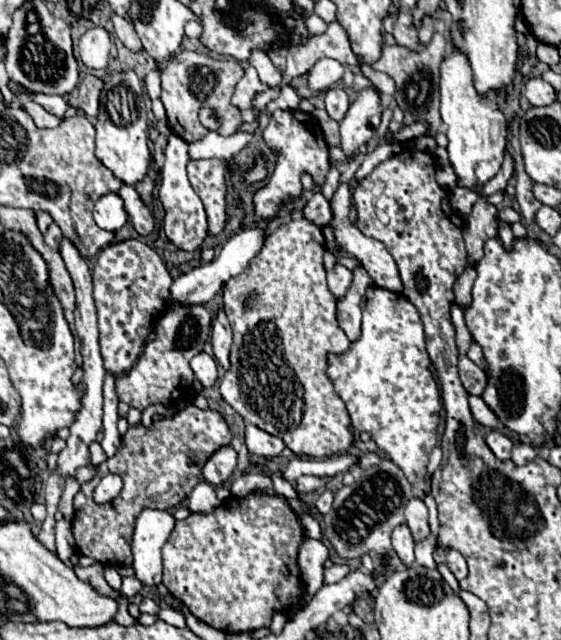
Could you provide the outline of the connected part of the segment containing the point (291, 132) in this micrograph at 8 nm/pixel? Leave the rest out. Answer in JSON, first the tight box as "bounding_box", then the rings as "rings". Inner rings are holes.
{"bounding_box":[253,109,329,219],"rings":[[[277,109],[273,113],[269,125],[263,131],[263,139],[267,143],[267,147],[279,149],[279,155],[277,155],[277,163],[275,163],[275,169],[273,169],[267,185],[255,193],[253,203],[255,203],[255,213],[259,217],[273,219],[279,209],[279,203],[283,199],[295,199],[301,195],[301,189],[303,189],[301,175],[303,173],[309,173],[317,185],[325,183],[325,173],[329,169],[329,151],[327,151],[327,143],[323,139],[317,119],[299,109],[295,109],[295,111]]]}

